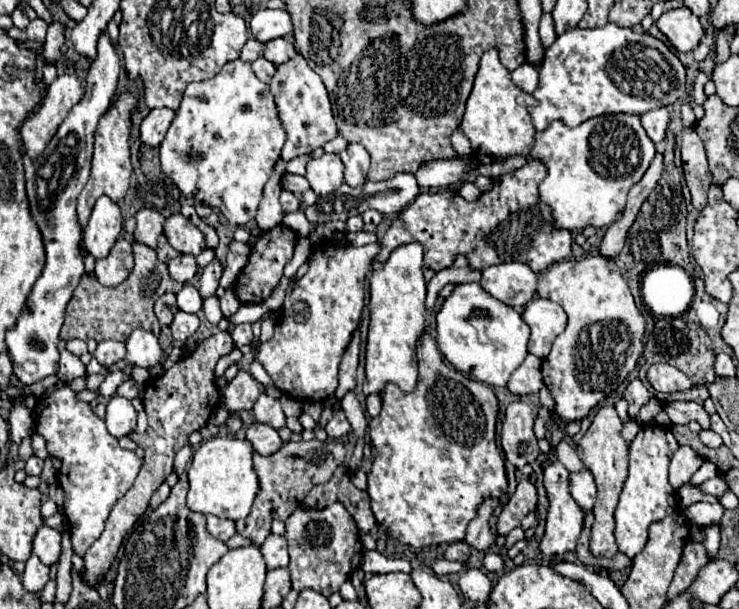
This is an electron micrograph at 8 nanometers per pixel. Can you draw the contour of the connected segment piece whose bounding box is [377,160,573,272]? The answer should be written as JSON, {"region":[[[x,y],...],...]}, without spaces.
{"region":[[[529,160],[523,168],[495,178],[491,190],[481,194],[481,198],[473,200],[473,202],[463,200],[453,190],[439,190],[439,192],[431,192],[431,194],[423,192],[423,194],[419,194],[419,198],[415,198],[415,202],[411,206],[407,206],[407,210],[403,210],[399,214],[397,220],[393,220],[393,224],[389,226],[389,230],[385,232],[385,236],[381,240],[381,252],[377,254],[377,260],[387,262],[389,254],[395,248],[409,244],[409,242],[421,242],[425,248],[425,268],[431,268],[435,272],[449,268],[453,264],[453,260],[457,258],[457,254],[467,256],[469,266],[479,272],[493,264],[503,264],[503,262],[525,262],[533,272],[543,272],[547,266],[569,256],[571,242],[573,242],[571,232],[565,228],[559,228],[555,224],[551,206],[545,204],[539,196],[537,186],[545,176],[547,176],[547,168],[543,166],[543,162]]]}

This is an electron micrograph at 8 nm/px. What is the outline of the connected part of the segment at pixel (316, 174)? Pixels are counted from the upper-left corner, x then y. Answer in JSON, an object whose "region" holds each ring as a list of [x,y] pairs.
{"region":[[[323,154],[307,164],[305,178],[317,196],[327,196],[343,184],[343,162],[337,154]]]}

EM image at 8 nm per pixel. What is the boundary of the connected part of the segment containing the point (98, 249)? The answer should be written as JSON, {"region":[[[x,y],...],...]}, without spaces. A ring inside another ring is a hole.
{"region":[[[101,196],[95,202],[87,230],[83,232],[83,242],[87,252],[93,254],[95,260],[107,258],[121,230],[123,230],[123,220],[119,206],[111,202],[107,196]]]}

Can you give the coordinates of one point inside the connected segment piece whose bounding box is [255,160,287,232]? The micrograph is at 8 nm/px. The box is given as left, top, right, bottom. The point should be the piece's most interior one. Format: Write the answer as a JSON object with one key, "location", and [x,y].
{"location":[269,214]}

